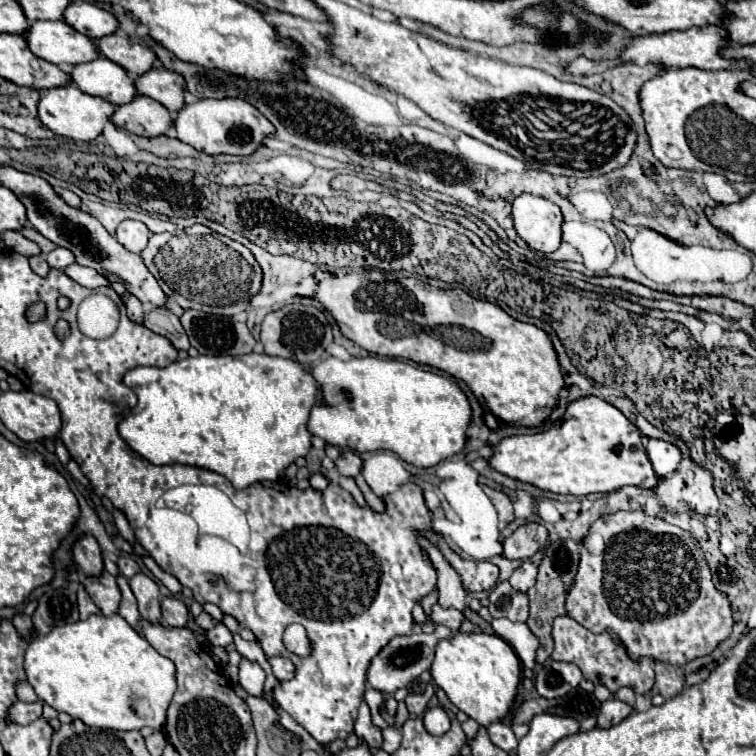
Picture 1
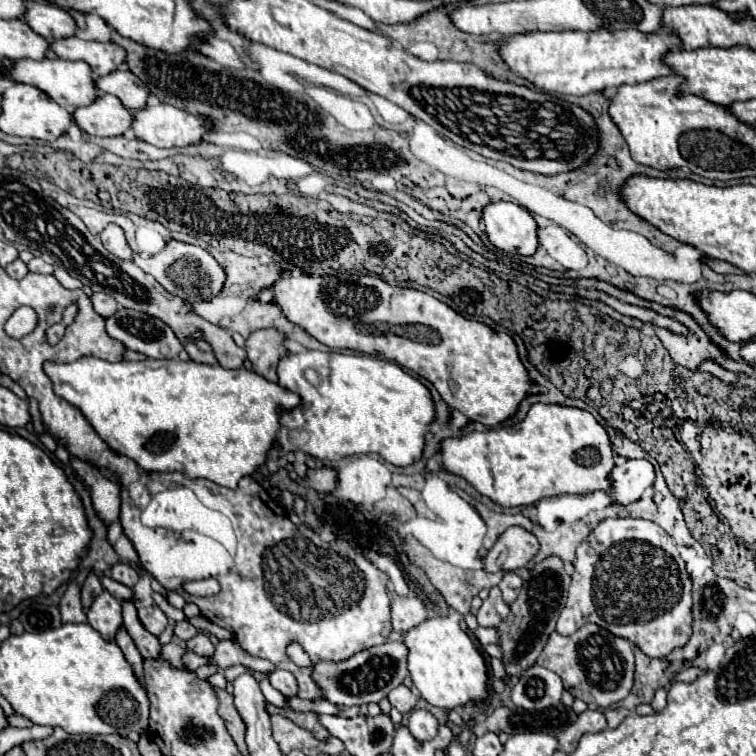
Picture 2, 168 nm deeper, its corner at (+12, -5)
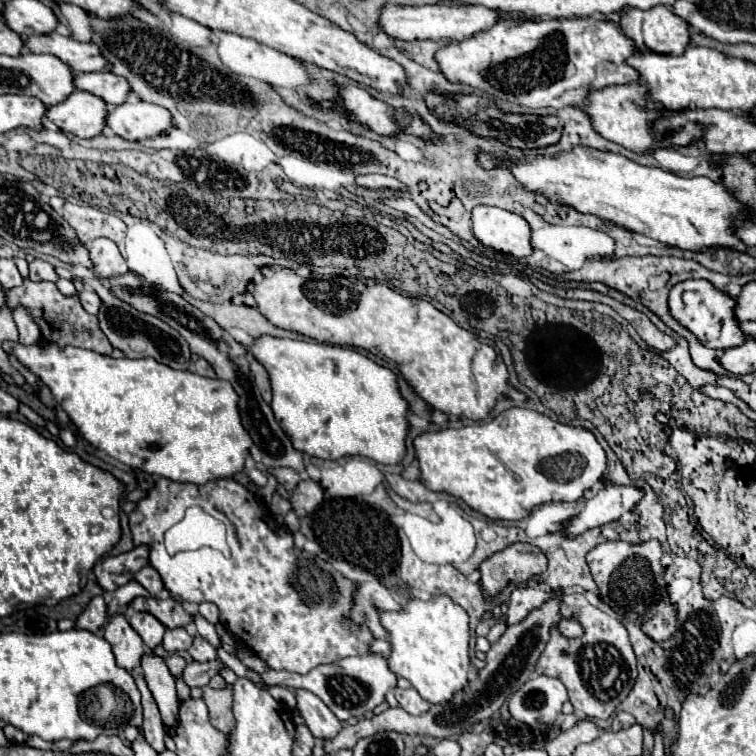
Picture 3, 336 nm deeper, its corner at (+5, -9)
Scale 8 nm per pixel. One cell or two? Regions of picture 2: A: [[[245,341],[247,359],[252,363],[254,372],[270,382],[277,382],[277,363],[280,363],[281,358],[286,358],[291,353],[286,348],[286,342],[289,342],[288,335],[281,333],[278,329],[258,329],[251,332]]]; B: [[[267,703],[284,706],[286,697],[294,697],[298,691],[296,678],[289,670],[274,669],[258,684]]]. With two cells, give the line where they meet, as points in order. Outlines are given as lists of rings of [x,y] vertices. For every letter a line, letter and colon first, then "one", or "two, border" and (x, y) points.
A: one
B: two, border (267, 675), (269, 682), (285, 697)

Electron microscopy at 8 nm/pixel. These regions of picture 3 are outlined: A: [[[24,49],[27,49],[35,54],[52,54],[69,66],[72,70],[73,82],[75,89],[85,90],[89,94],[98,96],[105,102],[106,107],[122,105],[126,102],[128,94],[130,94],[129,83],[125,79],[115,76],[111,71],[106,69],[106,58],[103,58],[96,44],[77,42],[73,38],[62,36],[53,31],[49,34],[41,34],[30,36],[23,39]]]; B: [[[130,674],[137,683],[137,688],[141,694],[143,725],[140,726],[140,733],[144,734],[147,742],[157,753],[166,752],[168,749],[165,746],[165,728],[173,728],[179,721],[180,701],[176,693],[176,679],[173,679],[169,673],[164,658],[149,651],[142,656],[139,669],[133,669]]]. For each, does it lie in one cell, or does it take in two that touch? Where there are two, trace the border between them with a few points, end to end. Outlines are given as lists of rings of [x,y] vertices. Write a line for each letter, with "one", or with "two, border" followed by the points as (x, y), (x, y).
A: two, border (105, 69), (88, 71), (72, 73)
B: two, border (140, 669), (160, 714), (161, 722), (165, 727)

